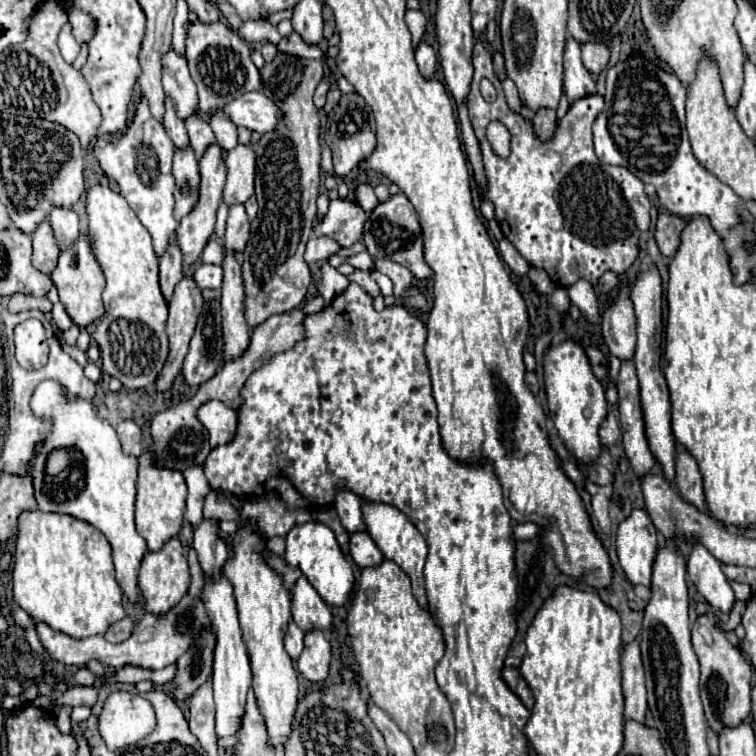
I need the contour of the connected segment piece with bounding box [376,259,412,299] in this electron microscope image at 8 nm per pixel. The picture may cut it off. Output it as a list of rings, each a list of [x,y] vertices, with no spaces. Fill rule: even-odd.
[[[378,259],[376,265],[378,265],[380,273],[384,273],[384,275],[388,275],[392,279],[392,283],[394,283],[394,295],[396,295],[396,299],[400,299],[400,295],[412,283],[412,273],[406,267],[402,267],[402,265],[398,265],[398,263],[390,261],[390,259]]]

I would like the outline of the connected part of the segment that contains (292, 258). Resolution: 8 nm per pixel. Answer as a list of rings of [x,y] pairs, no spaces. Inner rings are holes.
[[[276,55],[272,63],[260,69],[262,75],[262,91],[268,95],[276,107],[280,109],[280,123],[272,131],[272,139],[276,141],[260,141],[256,149],[256,199],[258,199],[258,217],[252,221],[252,235],[248,241],[248,249],[244,251],[242,263],[242,279],[244,279],[244,317],[248,329],[252,331],[260,323],[264,323],[270,315],[290,311],[302,303],[310,287],[310,267],[304,261],[304,249],[314,229],[316,217],[316,199],[320,191],[320,119],[318,109],[312,103],[314,89],[324,75],[322,61],[310,61],[300,57],[280,57]]]

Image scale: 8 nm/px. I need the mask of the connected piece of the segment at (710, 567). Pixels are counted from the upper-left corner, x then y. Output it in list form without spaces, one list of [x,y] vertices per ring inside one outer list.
[[[692,545],[692,553],[688,557],[686,569],[698,593],[706,599],[708,605],[712,605],[722,613],[732,611],[736,603],[734,591],[720,569],[720,561],[716,561],[716,557],[708,553],[708,549],[704,549],[702,545]]]

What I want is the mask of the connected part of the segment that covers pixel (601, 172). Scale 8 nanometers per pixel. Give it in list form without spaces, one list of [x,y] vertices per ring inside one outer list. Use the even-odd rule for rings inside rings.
[[[476,43],[474,81],[472,81],[470,99],[468,99],[468,111],[470,111],[470,119],[482,147],[482,157],[484,157],[486,183],[484,183],[484,191],[480,191],[480,197],[494,203],[496,221],[500,223],[500,229],[506,235],[506,239],[520,251],[520,255],[532,267],[542,267],[550,275],[556,287],[570,287],[578,279],[586,279],[592,285],[596,285],[598,279],[606,271],[624,273],[638,257],[640,233],[650,227],[650,201],[644,193],[644,183],[636,175],[632,175],[626,167],[602,165],[594,153],[592,123],[602,113],[602,109],[604,109],[604,99],[600,95],[592,95],[592,97],[584,97],[576,101],[568,109],[566,117],[562,119],[562,127],[556,129],[554,139],[548,143],[542,143],[540,139],[534,137],[532,123],[528,123],[522,115],[512,113],[510,107],[506,105],[502,85],[492,71],[492,57],[484,43]],[[482,77],[490,79],[490,83],[498,91],[498,99],[494,103],[486,103],[484,97],[480,95],[478,83]],[[490,121],[504,123],[508,131],[512,133],[510,155],[506,159],[498,157],[486,139],[486,127]]]

